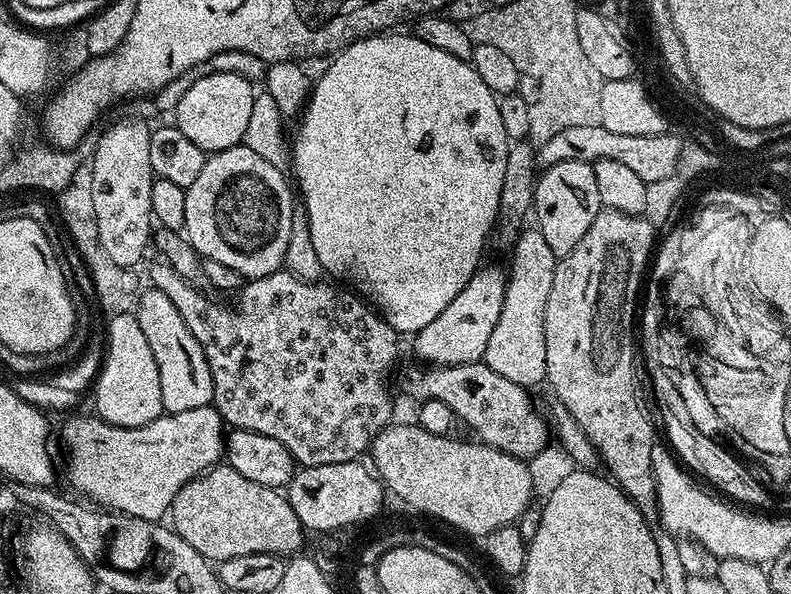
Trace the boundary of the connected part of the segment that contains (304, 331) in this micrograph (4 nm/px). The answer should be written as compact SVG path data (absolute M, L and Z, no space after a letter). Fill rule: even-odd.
M159 263L152 268L151 287L162 290L162 294L166 294L170 302L174 302L174 310L182 314L182 322L186 322L190 334L198 338L198 346L202 346L214 382L212 404L229 429L266 434L266 438L278 438L278 442L282 442L282 446L290 450L292 459L297 465L309 468L310 466L330 466L334 462L360 460L363 452L365 455L371 449L372 437L393 423L392 392L388 389L388 375L391 374L392 367L394 367L393 372L397 367L396 359L400 356L401 337L387 324L384 317L375 308L365 303L355 291L344 286L336 286L340 288L332 289L330 285L324 284L325 282L300 280L297 276L291 276L287 270L281 270L251 281L252 296L242 297L240 308L232 309L224 304L215 304L210 297L203 296L195 283L189 283L180 277L169 263Z

